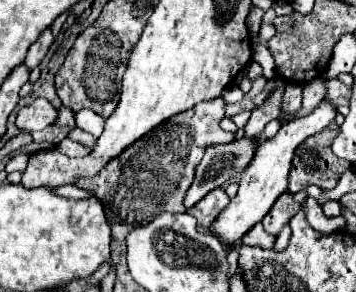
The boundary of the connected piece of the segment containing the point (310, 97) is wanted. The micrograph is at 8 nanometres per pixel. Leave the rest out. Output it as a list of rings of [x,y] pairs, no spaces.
[[[317,78],[313,82],[309,82],[303,90],[303,108],[299,114],[295,114],[293,118],[299,118],[299,116],[305,116],[309,114],[313,108],[319,106],[319,102],[325,98],[325,92],[327,92],[327,78]]]

